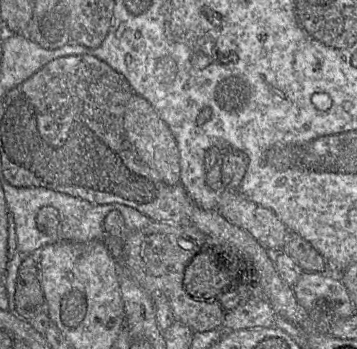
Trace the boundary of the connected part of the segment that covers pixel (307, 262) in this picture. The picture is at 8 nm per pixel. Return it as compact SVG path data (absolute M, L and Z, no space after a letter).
M288 231L284 250L304 272L327 272L327 263L321 254L299 234Z

